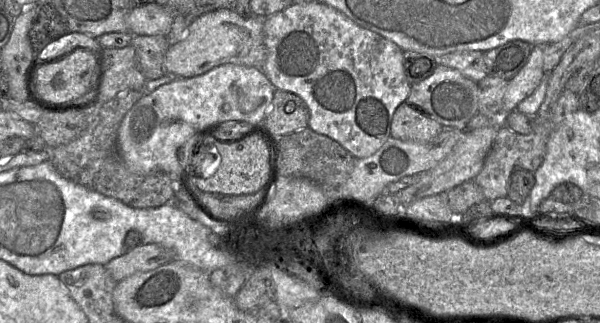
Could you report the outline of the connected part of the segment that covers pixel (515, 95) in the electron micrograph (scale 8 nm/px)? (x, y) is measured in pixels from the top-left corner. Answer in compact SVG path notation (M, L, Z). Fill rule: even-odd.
M534 45L527 63L507 83L503 98L503 115L516 111L517 105L534 92L545 78L543 69L543 51L545 45Z

